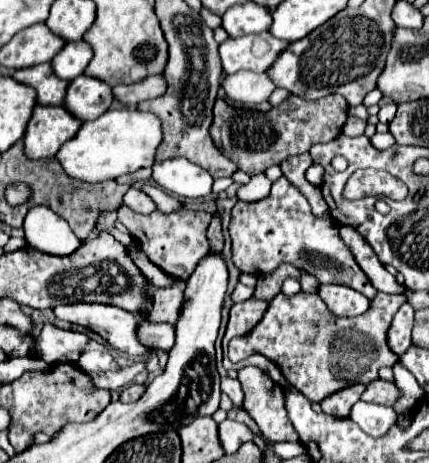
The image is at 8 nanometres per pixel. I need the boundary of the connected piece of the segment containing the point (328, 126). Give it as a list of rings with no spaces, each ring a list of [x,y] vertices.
[[[290,94],[286,102],[282,102],[276,108],[270,108],[268,112],[232,108],[222,98],[218,98],[214,106],[214,122],[210,134],[214,144],[230,160],[234,160],[242,172],[256,176],[266,172],[266,168],[280,164],[288,156],[308,152],[310,146],[318,142],[334,140],[342,132],[346,116],[348,116],[348,104],[338,94],[324,96],[322,100],[316,102],[308,102],[304,98]]]

